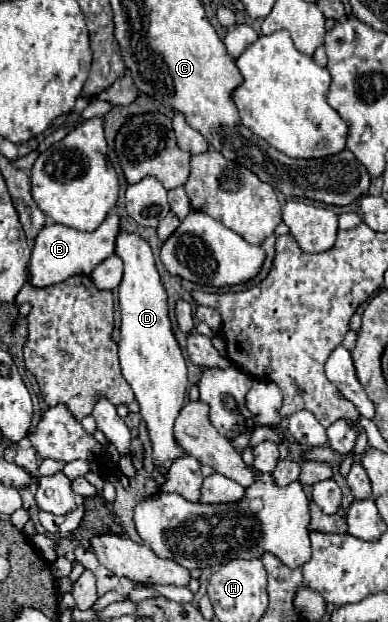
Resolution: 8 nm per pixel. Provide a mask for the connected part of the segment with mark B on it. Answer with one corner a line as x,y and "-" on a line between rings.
110,214
94,232
80,232
62,224
44,226
36,238
32,258
30,258
30,284
38,288
46,288
74,274
90,274
94,266
114,254
114,238
118,238
120,230
120,216

